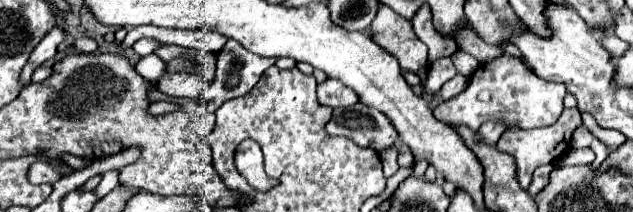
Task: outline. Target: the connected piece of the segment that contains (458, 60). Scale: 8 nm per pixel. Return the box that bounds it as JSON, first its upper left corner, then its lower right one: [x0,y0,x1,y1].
[452,51,478,75]

